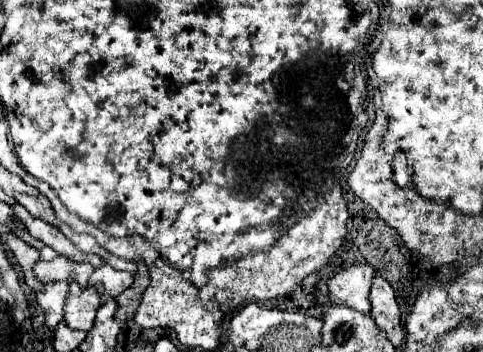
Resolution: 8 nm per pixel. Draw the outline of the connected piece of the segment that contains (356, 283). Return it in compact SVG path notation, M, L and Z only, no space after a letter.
M355 263L335 273L327 285L335 303L345 303L357 311L369 313L369 287L375 269L369 263Z

